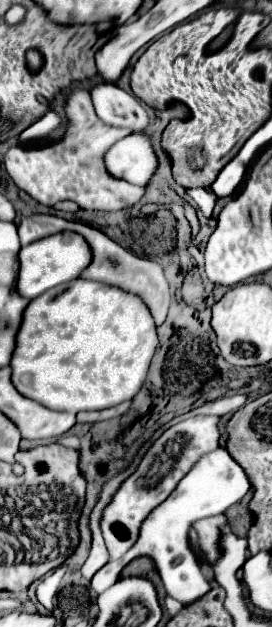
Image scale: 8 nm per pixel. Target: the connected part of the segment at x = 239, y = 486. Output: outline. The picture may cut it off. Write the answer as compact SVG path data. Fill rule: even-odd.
M218 447L214 453L208 453L178 483L178 487L172 491L168 501L158 505L158 509L154 509L154 513L150 513L150 517L146 517L146 521L142 523L140 537L138 537L134 549L130 549L122 559L110 561L108 565L104 565L94 575L92 589L96 593L104 593L106 589L110 589L120 579L122 569L132 559L146 555L146 557L150 557L154 561L158 573L162 577L162 583L164 583L164 589L166 589L168 597L180 601L184 607L198 601L212 587L210 587L210 581L204 577L204 573L200 569L194 551L190 549L190 543L188 543L190 525L194 521L198 521L198 519L224 513L228 507L238 503L248 491L250 491L250 481L248 481L244 469L232 459L232 455L224 447Z

